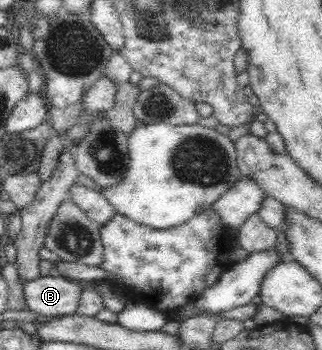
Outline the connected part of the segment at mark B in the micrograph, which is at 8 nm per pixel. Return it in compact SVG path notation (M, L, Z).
M54 272L35 280L27 280L23 284L25 310L29 310L41 319L76 314L83 286L82 282L71 281Z

